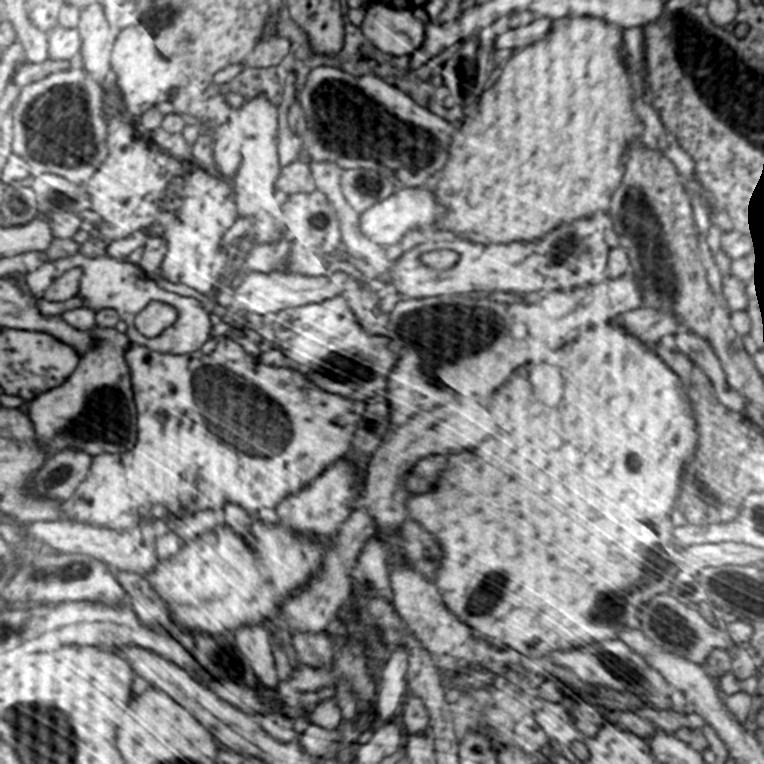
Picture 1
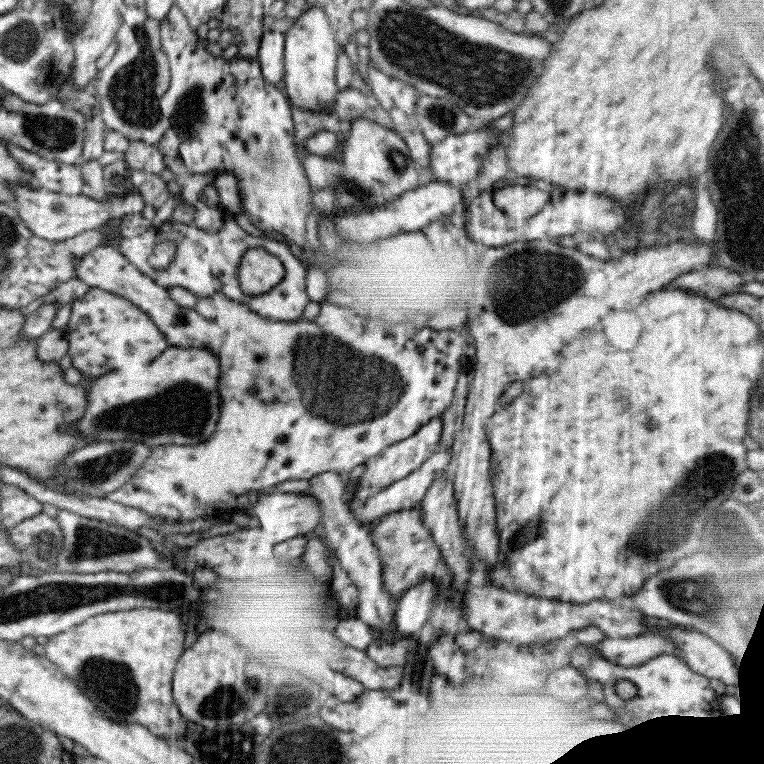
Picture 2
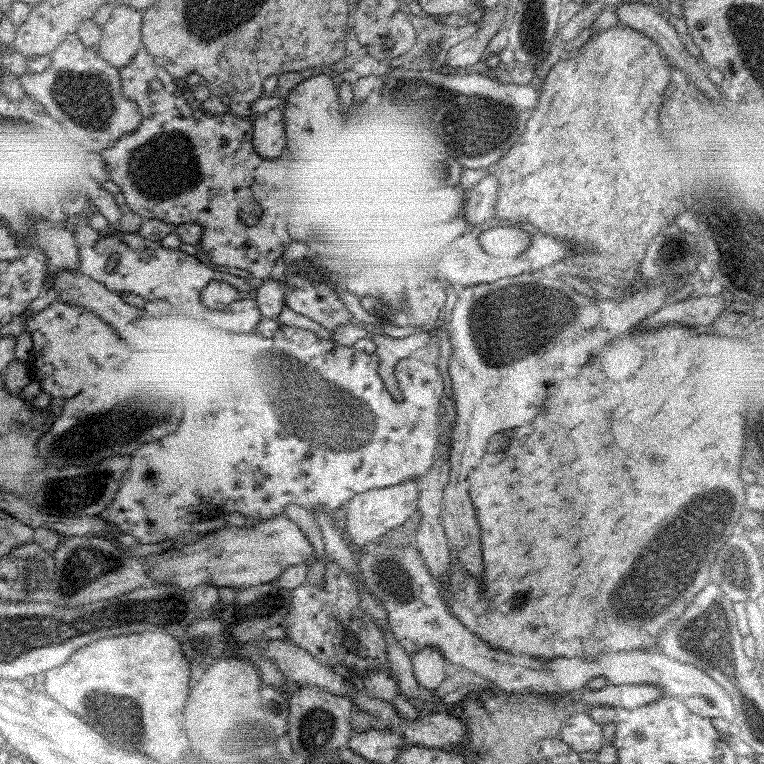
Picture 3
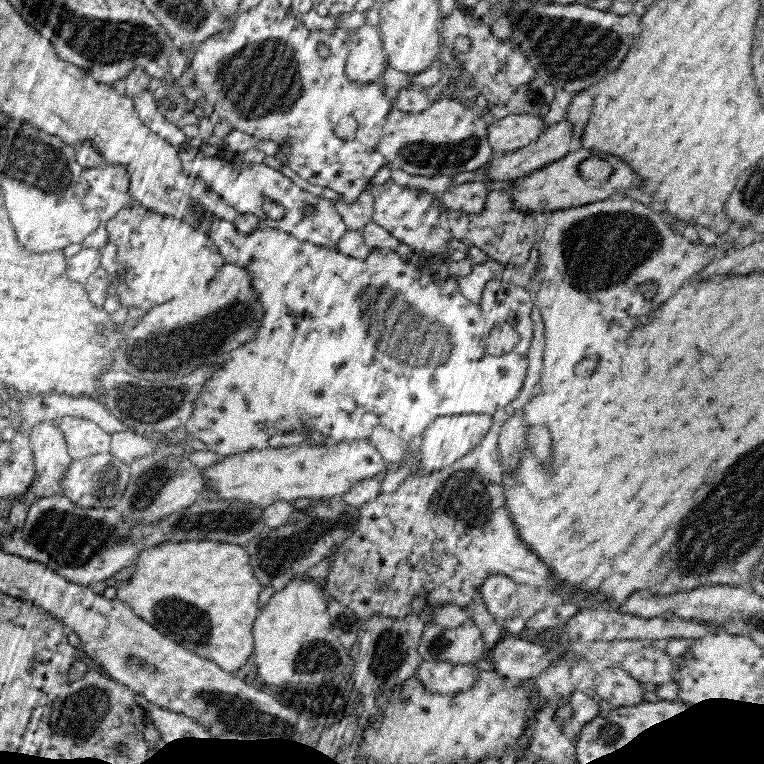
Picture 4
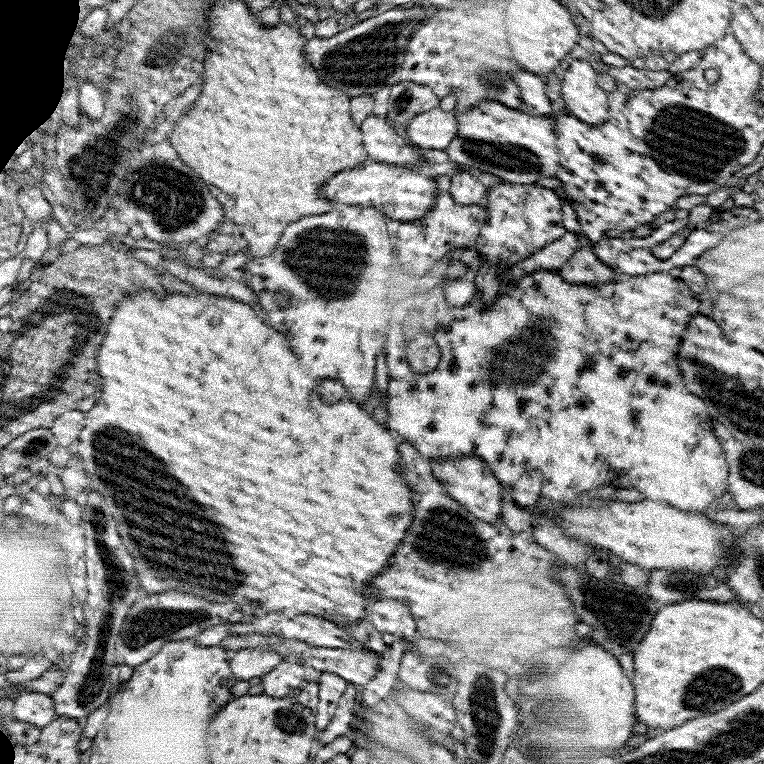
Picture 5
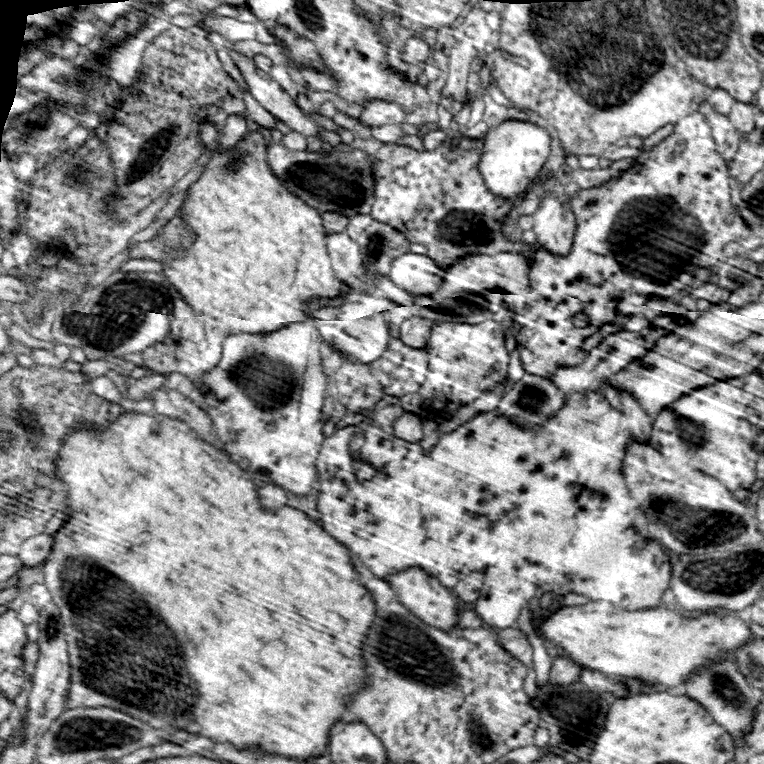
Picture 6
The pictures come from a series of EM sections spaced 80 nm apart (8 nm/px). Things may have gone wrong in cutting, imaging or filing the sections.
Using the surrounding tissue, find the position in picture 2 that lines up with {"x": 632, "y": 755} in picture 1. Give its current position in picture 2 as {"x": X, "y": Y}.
{"x": 686, "y": 674}

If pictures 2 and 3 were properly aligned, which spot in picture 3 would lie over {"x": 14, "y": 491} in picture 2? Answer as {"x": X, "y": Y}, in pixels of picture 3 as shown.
{"x": 9, "y": 511}

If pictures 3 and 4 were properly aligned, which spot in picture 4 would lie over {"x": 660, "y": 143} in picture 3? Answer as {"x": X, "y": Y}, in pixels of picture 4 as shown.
{"x": 760, "y": 76}

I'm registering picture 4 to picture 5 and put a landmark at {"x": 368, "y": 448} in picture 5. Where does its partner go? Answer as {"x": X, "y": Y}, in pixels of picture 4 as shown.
{"x": 541, "y": 416}

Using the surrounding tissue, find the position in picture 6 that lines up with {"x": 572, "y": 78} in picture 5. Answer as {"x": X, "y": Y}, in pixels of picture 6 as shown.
{"x": 538, "y": 201}

